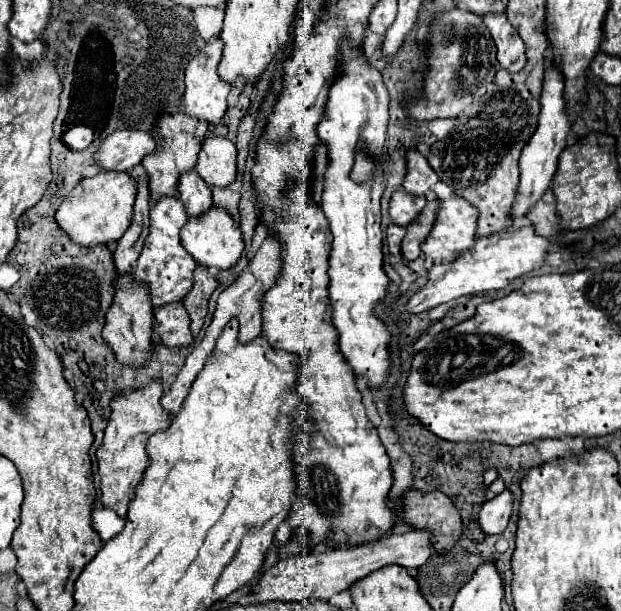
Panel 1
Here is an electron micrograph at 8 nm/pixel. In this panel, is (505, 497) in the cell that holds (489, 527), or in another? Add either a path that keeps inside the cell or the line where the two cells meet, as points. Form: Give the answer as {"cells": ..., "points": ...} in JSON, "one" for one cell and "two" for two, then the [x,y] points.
{"cells":"one","points":[[496,512]]}

